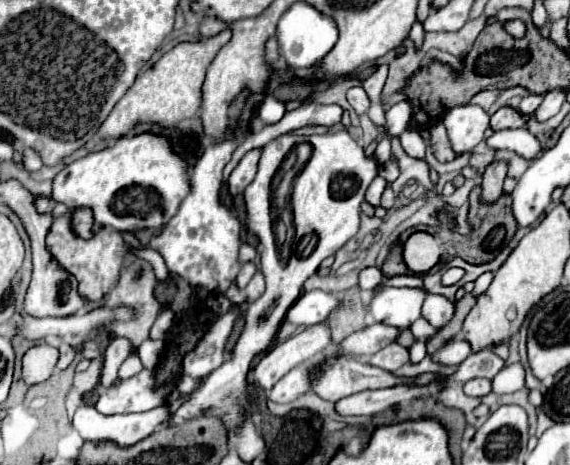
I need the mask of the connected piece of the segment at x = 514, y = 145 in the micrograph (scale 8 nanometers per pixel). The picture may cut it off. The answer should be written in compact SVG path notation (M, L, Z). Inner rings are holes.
M525 126L515 128L515 130L493 132L493 136L487 138L487 144L495 150L499 150L499 148L513 150L519 156L523 156L525 160L535 160L545 150L545 146Z

